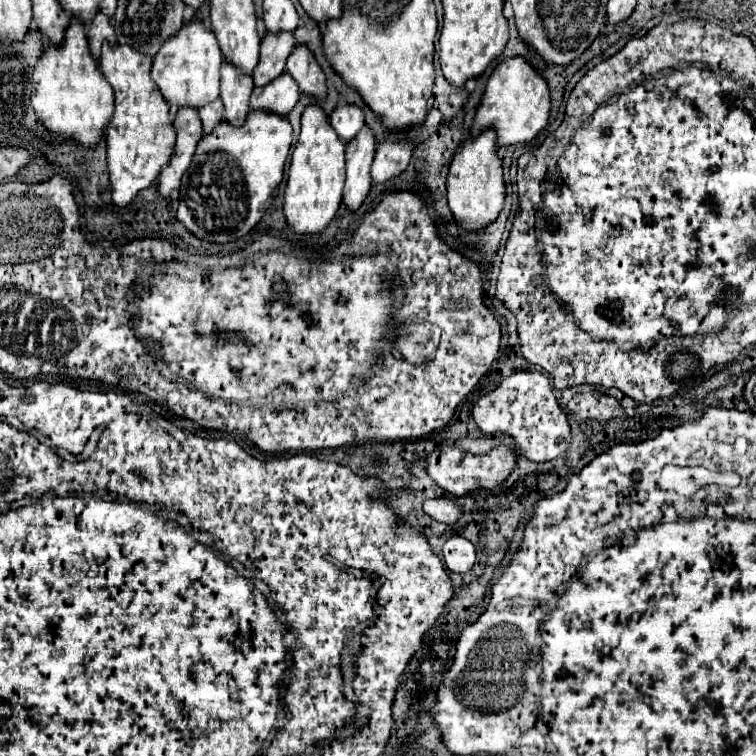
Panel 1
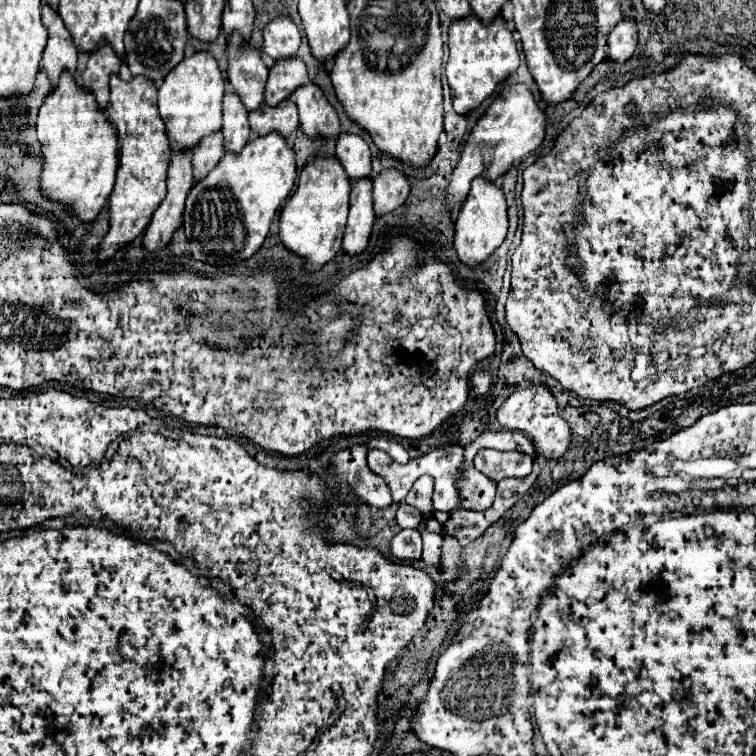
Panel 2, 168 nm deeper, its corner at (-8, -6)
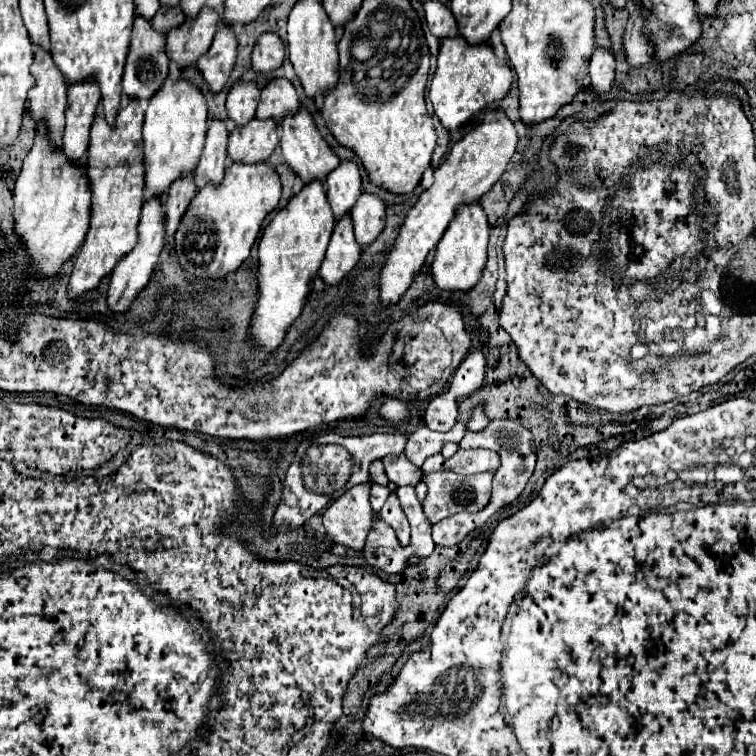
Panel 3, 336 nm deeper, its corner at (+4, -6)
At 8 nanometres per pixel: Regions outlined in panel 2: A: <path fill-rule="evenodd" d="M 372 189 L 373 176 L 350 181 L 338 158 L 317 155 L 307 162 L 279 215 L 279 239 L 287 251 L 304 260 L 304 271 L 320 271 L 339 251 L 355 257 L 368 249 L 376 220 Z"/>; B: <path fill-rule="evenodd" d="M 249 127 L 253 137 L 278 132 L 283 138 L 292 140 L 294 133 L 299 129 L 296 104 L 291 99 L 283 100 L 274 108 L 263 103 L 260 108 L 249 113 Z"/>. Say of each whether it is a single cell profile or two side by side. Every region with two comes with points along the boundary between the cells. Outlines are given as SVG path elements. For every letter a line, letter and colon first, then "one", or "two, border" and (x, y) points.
A: two, border (351, 181), (348, 196), (348, 215), (342, 236), (341, 250)
B: one

